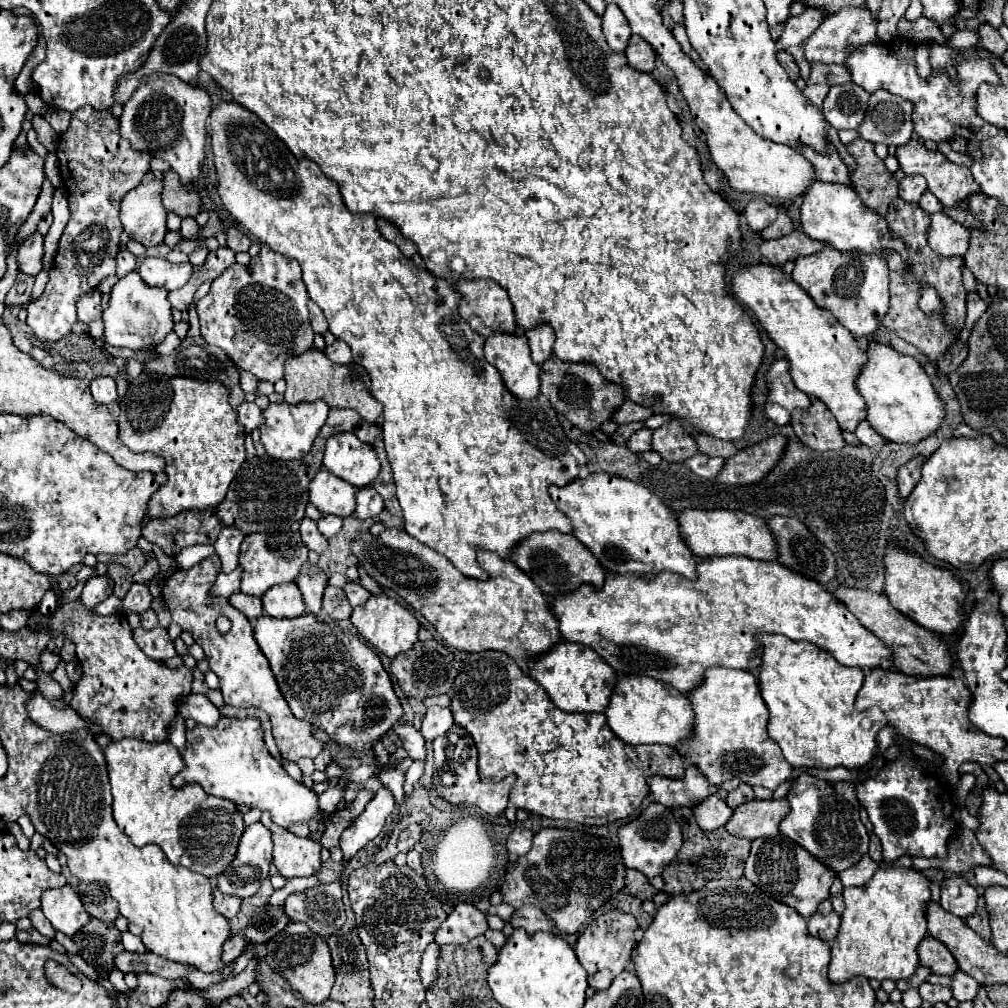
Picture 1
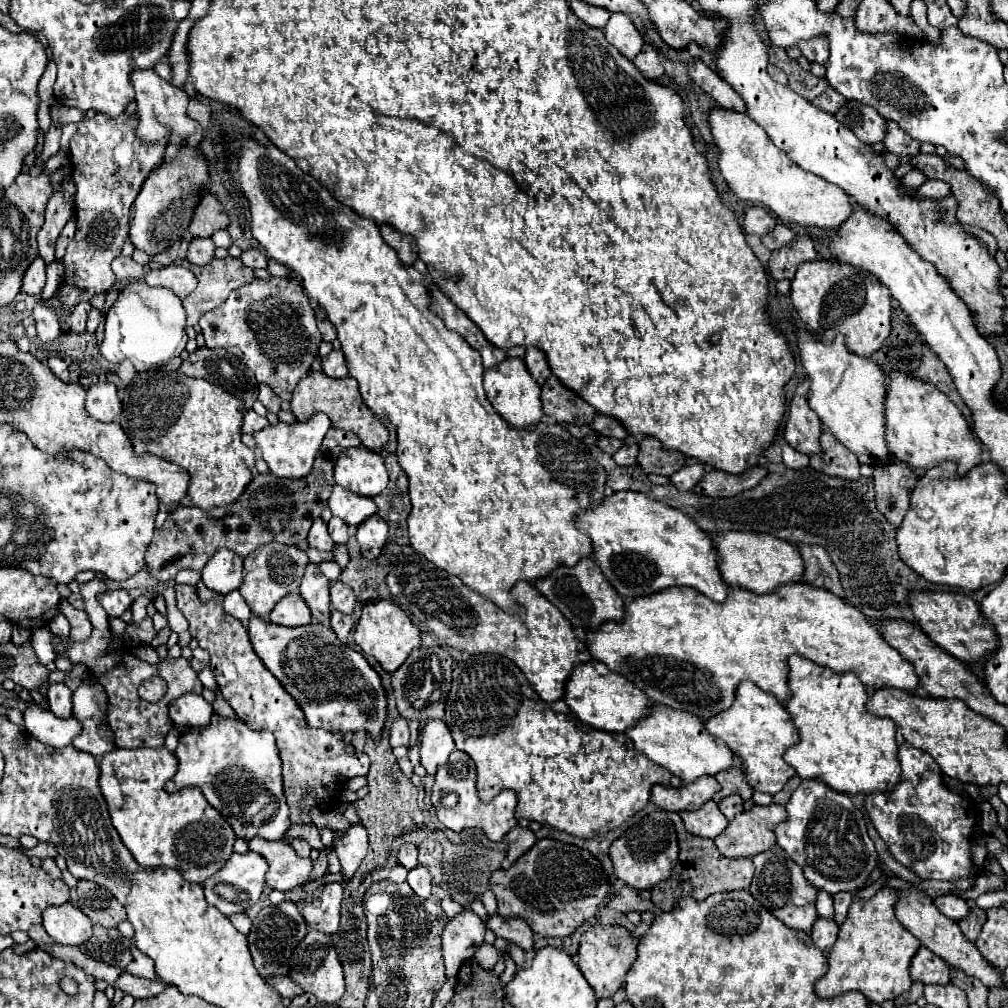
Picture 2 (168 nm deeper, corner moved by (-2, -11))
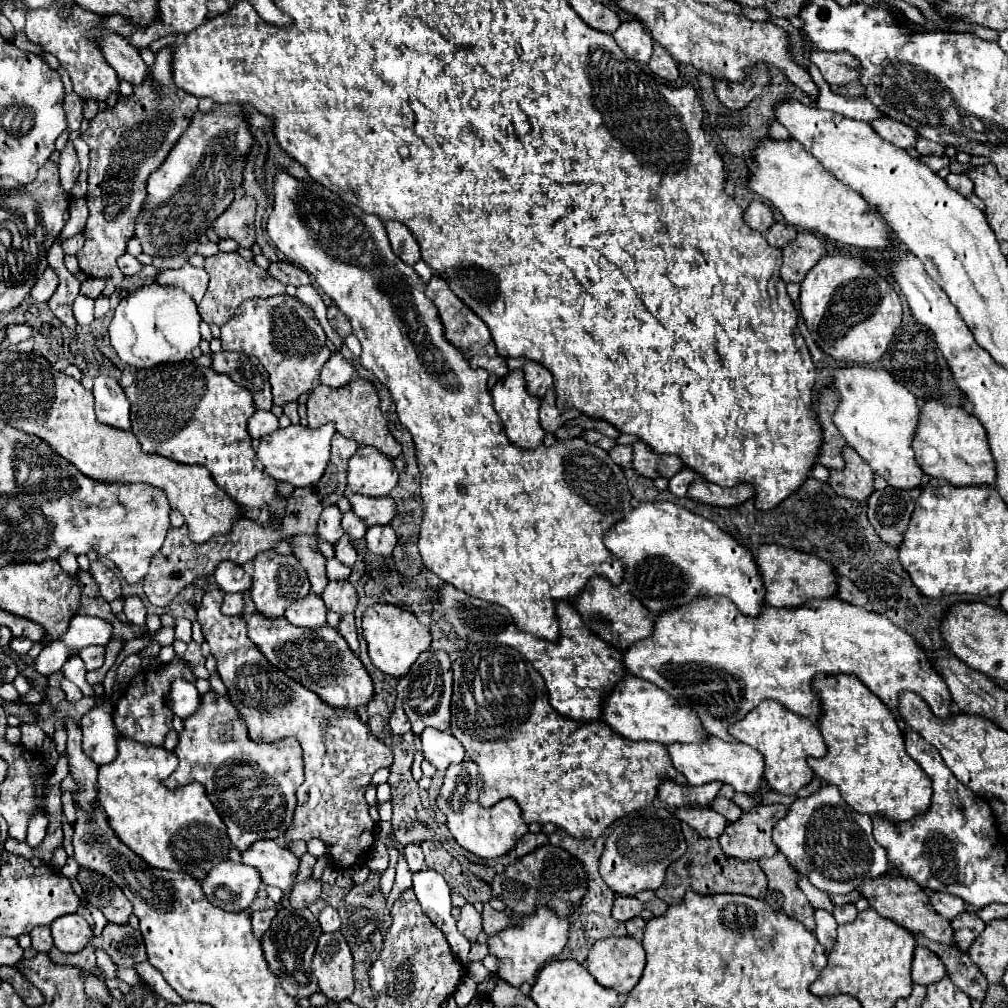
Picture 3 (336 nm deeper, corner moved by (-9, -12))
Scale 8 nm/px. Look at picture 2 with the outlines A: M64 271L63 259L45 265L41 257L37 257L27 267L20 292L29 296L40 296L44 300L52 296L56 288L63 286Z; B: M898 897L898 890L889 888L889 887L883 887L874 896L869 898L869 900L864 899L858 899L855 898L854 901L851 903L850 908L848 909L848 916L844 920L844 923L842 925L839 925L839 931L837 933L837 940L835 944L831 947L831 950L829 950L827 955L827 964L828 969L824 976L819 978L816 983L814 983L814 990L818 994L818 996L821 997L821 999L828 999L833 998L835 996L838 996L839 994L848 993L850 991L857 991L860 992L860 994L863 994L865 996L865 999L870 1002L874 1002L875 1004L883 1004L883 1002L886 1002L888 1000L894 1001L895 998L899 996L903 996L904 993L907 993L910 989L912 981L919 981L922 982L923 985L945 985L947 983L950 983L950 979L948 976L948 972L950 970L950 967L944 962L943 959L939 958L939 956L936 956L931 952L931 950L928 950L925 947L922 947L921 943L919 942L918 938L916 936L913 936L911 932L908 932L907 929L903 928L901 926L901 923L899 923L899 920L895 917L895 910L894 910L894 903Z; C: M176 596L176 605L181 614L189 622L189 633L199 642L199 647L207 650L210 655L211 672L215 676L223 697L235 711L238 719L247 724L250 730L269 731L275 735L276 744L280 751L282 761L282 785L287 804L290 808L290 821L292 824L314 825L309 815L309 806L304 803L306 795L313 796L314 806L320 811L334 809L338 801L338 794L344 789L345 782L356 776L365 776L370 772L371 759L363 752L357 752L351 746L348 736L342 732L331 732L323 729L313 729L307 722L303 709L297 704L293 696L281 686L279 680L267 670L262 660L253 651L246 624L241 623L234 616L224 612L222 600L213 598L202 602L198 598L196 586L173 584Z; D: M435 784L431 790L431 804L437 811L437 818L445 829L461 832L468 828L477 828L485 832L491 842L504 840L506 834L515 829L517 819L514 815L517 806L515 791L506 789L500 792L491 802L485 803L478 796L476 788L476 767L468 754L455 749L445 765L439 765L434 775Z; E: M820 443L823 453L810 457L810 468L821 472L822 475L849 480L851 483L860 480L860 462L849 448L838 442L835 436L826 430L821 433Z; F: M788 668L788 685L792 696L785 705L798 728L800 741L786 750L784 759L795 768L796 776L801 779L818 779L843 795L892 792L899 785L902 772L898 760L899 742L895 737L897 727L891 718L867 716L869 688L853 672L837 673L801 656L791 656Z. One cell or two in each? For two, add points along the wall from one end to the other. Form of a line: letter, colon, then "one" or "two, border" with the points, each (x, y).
A: two, border (46, 265), (45, 282), (40, 296)
B: two, border (921, 946), (909, 962), (908, 976), (912, 980)
C: one
D: one
E: one
F: one

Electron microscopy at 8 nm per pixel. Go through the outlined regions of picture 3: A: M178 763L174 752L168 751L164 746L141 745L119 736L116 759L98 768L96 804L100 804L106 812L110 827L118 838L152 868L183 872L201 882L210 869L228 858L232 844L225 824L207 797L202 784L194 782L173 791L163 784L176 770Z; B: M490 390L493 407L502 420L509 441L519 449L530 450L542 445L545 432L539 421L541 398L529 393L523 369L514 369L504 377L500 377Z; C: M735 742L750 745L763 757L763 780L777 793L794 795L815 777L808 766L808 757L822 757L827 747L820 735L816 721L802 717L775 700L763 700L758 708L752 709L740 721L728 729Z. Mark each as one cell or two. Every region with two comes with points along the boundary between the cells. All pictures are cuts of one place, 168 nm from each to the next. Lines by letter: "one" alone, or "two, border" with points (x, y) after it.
A: one
B: one
C: one

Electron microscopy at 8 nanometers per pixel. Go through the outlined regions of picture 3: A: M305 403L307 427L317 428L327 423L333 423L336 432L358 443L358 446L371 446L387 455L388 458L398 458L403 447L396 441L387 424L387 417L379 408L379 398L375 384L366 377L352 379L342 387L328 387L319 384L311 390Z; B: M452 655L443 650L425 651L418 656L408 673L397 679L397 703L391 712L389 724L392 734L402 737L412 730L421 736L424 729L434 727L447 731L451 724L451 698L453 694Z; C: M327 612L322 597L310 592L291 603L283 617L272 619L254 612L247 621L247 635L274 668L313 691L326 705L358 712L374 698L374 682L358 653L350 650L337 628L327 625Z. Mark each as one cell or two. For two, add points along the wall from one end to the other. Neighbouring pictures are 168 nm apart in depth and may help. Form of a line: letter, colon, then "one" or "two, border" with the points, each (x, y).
A: one
B: two, border (397, 702), (404, 710), (411, 729)
C: two, border (283, 617), (295, 626), (301, 627), (316, 627), (326, 624)

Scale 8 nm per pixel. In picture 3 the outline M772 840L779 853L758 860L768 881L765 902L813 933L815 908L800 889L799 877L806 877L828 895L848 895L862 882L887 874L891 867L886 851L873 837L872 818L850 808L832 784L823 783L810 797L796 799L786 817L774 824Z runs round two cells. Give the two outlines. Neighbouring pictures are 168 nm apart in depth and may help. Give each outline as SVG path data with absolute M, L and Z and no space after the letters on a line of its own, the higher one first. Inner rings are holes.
M823 783L810 797L796 799L788 808L786 817L774 824L772 840L799 875L828 895L848 895L857 891L862 882L887 874L891 867L886 851L873 837L872 818L850 808L832 784Z
M782 852L773 857L758 860L758 864L767 877L765 902L774 911L784 913L799 921L804 928L815 932L815 908L806 898L799 886L796 869Z

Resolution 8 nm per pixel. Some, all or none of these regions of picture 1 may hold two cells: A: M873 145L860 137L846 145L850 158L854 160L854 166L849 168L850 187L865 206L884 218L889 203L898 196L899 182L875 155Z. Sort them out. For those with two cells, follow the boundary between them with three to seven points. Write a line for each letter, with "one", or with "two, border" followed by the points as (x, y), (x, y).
A: one

